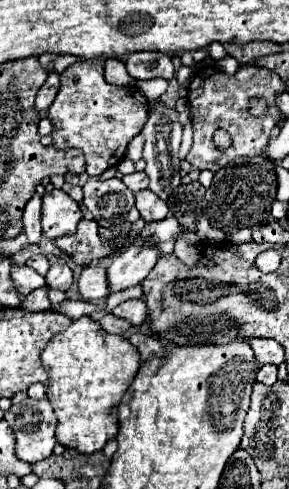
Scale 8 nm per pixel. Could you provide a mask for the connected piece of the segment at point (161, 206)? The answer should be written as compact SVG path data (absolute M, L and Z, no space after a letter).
M150 189L136 193L136 209L140 211L144 221L160 221L168 215L168 205Z

